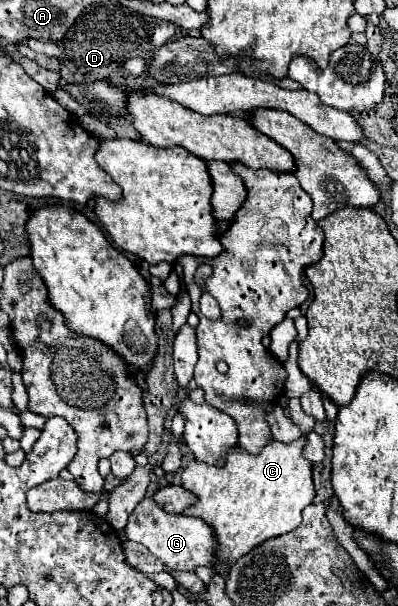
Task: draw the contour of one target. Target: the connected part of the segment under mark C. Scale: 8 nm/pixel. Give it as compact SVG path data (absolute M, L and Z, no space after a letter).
M305 437L291 443L269 439L259 455L249 455L241 445L235 445L223 465L193 459L183 469L183 487L197 495L197 503L185 515L199 517L215 529L219 543L217 563L235 563L265 539L289 533L301 523L301 511L315 499L313 463L303 457L305 445Z

